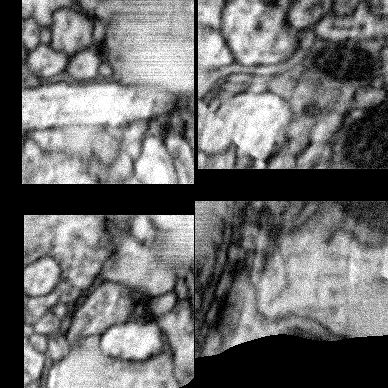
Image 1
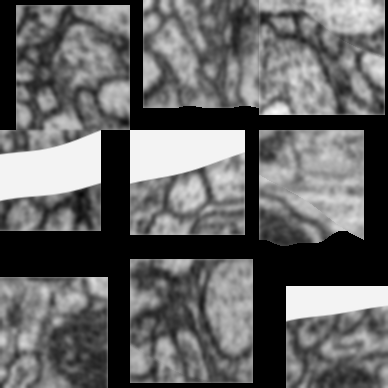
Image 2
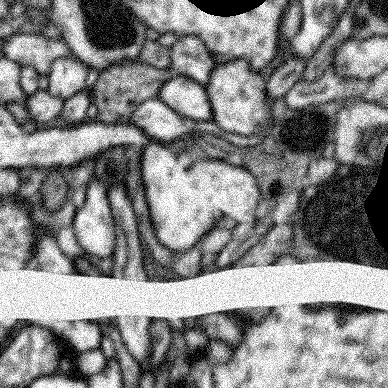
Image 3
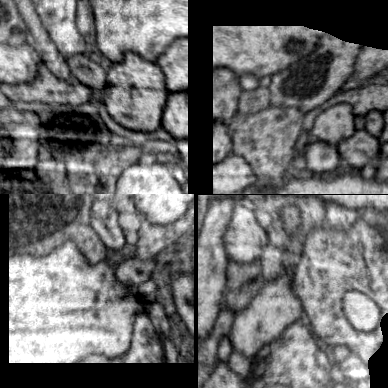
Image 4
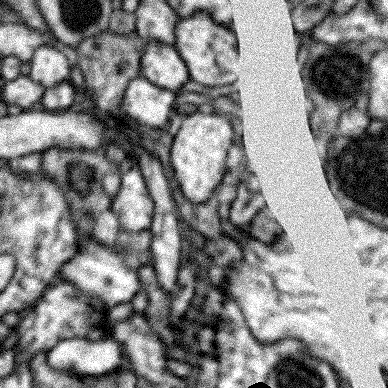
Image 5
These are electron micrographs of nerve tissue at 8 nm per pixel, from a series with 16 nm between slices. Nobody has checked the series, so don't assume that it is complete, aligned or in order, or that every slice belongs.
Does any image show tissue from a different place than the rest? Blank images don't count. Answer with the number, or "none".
none

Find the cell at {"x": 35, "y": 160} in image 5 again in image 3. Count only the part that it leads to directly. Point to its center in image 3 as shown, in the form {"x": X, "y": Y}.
{"x": 5, "y": 184}

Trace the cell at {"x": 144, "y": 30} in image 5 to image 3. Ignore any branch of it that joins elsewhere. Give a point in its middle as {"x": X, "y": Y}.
{"x": 191, "y": 60}

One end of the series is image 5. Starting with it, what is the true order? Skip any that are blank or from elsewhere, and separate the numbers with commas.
5, 4, 2, 1, 3

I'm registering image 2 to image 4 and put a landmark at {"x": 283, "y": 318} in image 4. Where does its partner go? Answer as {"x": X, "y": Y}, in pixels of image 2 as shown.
{"x": 95, "y": 15}

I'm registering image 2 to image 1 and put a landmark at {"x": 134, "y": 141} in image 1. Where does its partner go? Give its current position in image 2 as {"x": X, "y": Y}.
{"x": 146, "y": 341}

